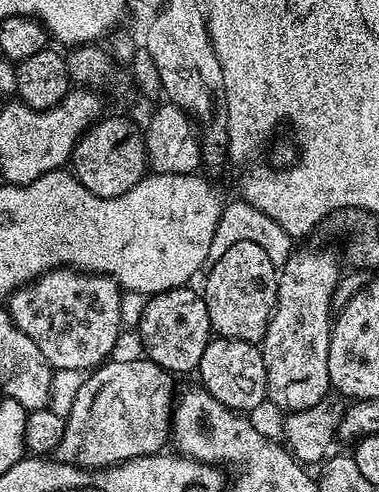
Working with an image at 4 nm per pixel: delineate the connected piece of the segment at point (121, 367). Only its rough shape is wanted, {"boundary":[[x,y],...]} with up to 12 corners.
{"boundary":[[173,373],[85,375],[54,453],[89,470],[163,453]]}

